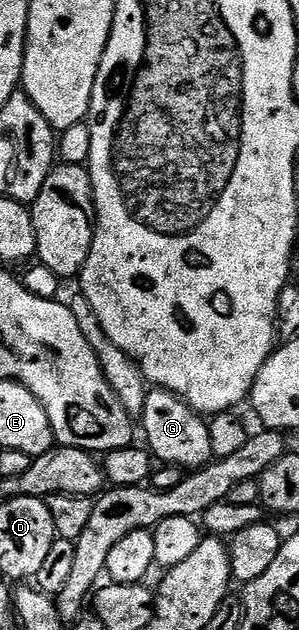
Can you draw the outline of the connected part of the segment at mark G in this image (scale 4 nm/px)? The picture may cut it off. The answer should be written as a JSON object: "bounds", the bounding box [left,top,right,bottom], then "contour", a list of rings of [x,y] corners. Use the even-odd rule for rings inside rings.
{"bounds":[139,389,214,473],"contour":[[[160,389],[150,390],[146,394],[145,408],[139,417],[139,427],[140,423],[145,430],[145,439],[149,442],[148,450],[158,460],[161,458],[162,464],[182,467],[186,472],[192,473],[214,462],[208,422],[175,393]]]}

